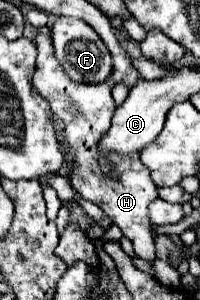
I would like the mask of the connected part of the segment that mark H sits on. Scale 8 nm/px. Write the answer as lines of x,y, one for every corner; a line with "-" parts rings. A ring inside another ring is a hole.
39,33
36,37
37,46
37,71
33,75
33,87
37,93
49,101
51,111
59,115
65,121
65,147
73,151
75,163
73,163
73,175
71,183
73,189
87,201
93,201
97,207
103,209
103,213
123,231
125,237
131,239
133,251
137,257
153,263
155,261
155,243
151,233
151,221
147,215
147,207
151,201
157,199
157,185
151,181
151,175
147,167
143,167
139,153
135,155
111,155
115,159
115,167
119,167
119,179
111,183
111,179
103,179
103,171
99,171
99,139
107,133
111,125
111,117
115,111
115,103
111,97
111,85
99,83
99,85
85,85
75,83
71,77
63,71
61,63
55,59
53,43
47,33
-
77,103
79,113
67,113
65,105

